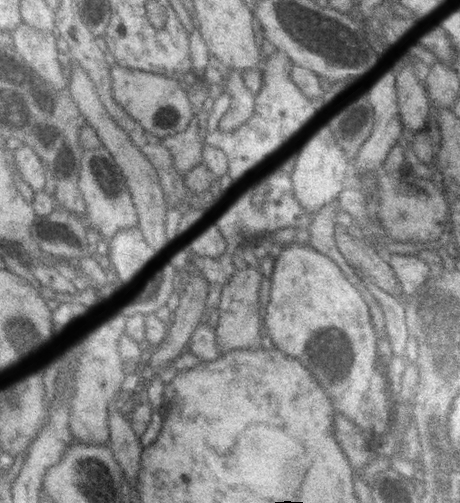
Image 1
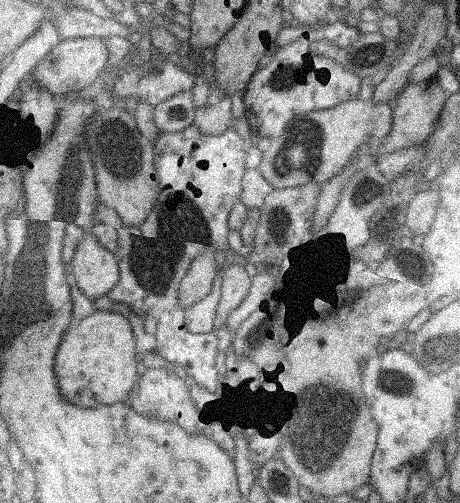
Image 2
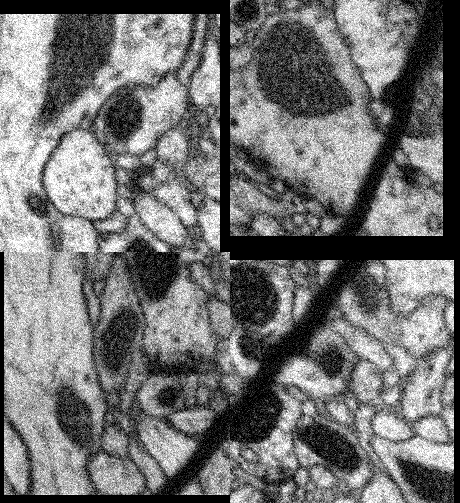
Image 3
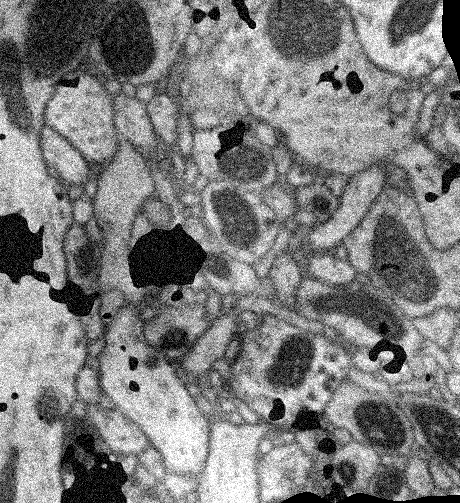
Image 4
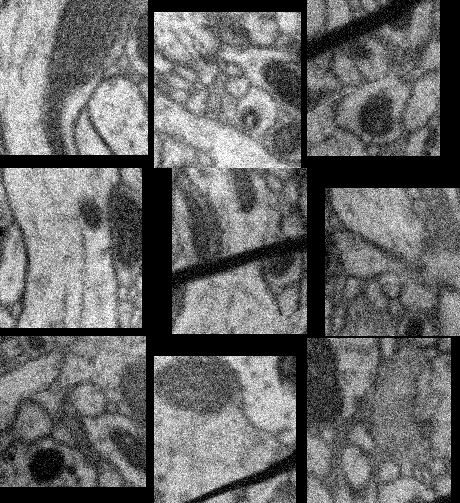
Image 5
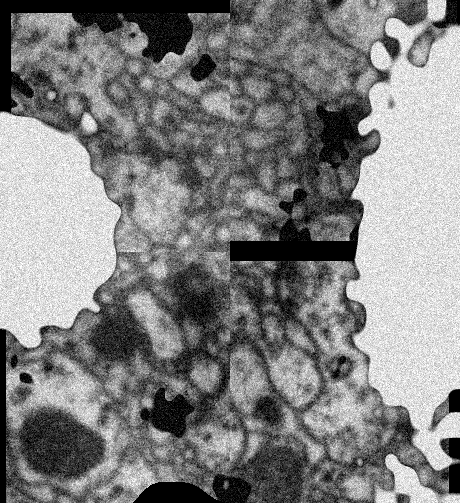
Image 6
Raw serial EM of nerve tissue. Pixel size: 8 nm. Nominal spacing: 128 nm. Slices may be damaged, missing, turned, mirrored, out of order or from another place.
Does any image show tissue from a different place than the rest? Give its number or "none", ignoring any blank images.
6

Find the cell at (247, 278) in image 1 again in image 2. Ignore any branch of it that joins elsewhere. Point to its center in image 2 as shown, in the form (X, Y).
(163, 395)

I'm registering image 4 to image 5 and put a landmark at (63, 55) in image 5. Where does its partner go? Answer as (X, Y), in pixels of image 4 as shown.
(23, 55)

